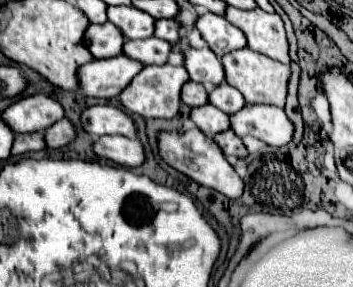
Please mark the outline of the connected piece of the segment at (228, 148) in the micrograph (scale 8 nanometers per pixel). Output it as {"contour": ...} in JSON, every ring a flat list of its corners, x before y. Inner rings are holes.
{"contour":[[227,129,223,133,217,133,213,139,221,147,225,157,245,157,247,155,247,149,245,149,243,141,231,129]]}

